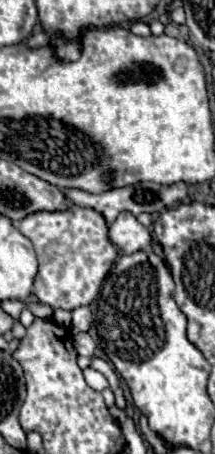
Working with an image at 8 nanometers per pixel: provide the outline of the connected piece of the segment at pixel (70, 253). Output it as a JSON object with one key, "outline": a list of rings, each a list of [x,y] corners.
{"outline":[[[73,203],[63,211],[37,211],[23,217],[19,221],[19,231],[31,239],[39,261],[33,295],[51,309],[73,311],[81,305],[89,305],[97,297],[105,275],[119,255],[109,239],[105,217],[95,209]]]}

